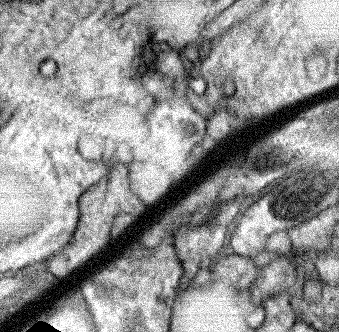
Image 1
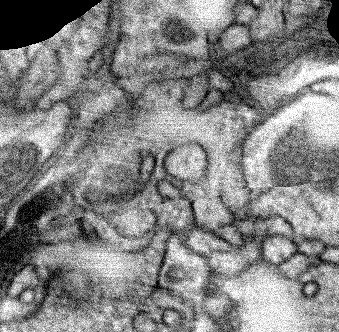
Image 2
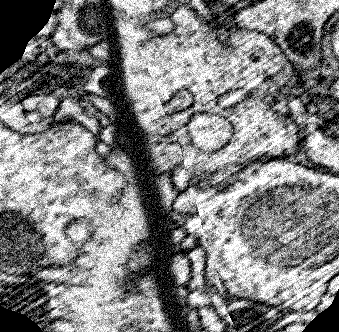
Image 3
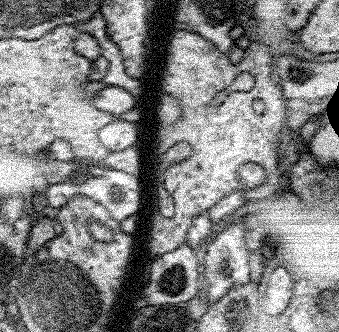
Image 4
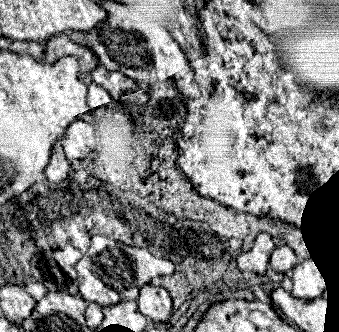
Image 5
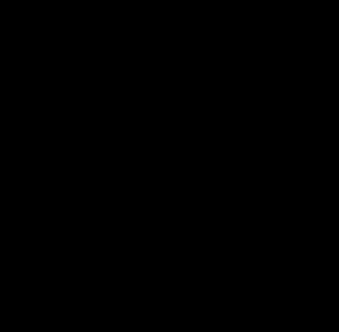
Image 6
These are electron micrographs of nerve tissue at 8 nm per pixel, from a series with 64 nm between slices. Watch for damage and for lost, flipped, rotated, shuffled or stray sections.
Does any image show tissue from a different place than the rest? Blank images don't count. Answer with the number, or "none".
5

